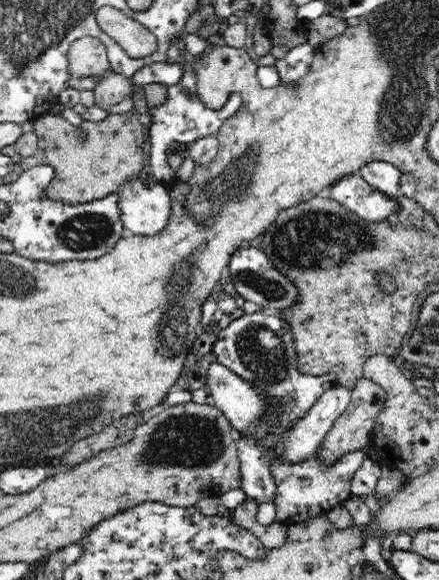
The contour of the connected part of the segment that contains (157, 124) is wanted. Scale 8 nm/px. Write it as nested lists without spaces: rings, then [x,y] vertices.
[[[184,60],[178,65],[182,68],[182,79],[178,83],[167,87],[168,99],[166,99],[166,103],[150,108],[150,115],[152,116],[152,124],[149,127],[150,155],[148,157],[150,169],[152,169],[152,178],[164,185],[173,181],[176,173],[169,164],[164,162],[165,154],[170,150],[171,145],[175,143],[174,141],[189,145],[196,139],[202,139],[202,137],[208,137],[212,134],[216,135],[221,125],[230,117],[233,117],[234,113],[237,113],[238,109],[242,107],[241,95],[232,92],[222,108],[209,108],[198,95],[196,76],[192,72],[190,64],[187,64]]]

